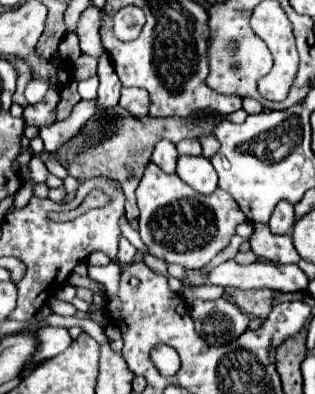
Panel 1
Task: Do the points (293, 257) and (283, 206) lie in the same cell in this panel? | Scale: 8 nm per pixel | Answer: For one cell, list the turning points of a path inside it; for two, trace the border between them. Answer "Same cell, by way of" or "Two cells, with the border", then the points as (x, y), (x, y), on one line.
Two cells, with the border (268, 223), (269, 227), (271, 228), (271, 231), (275, 235), (284, 235), (286, 232), (292, 232)

